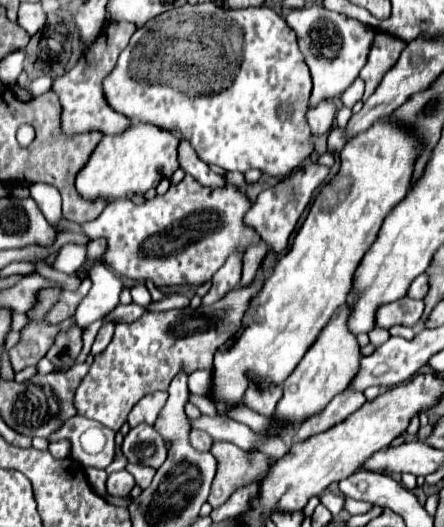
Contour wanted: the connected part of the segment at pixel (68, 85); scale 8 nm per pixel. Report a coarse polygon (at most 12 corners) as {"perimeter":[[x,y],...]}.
{"perimeter":[[106,16],[76,66],[54,80],[62,130],[120,134],[102,78],[138,26]]}

